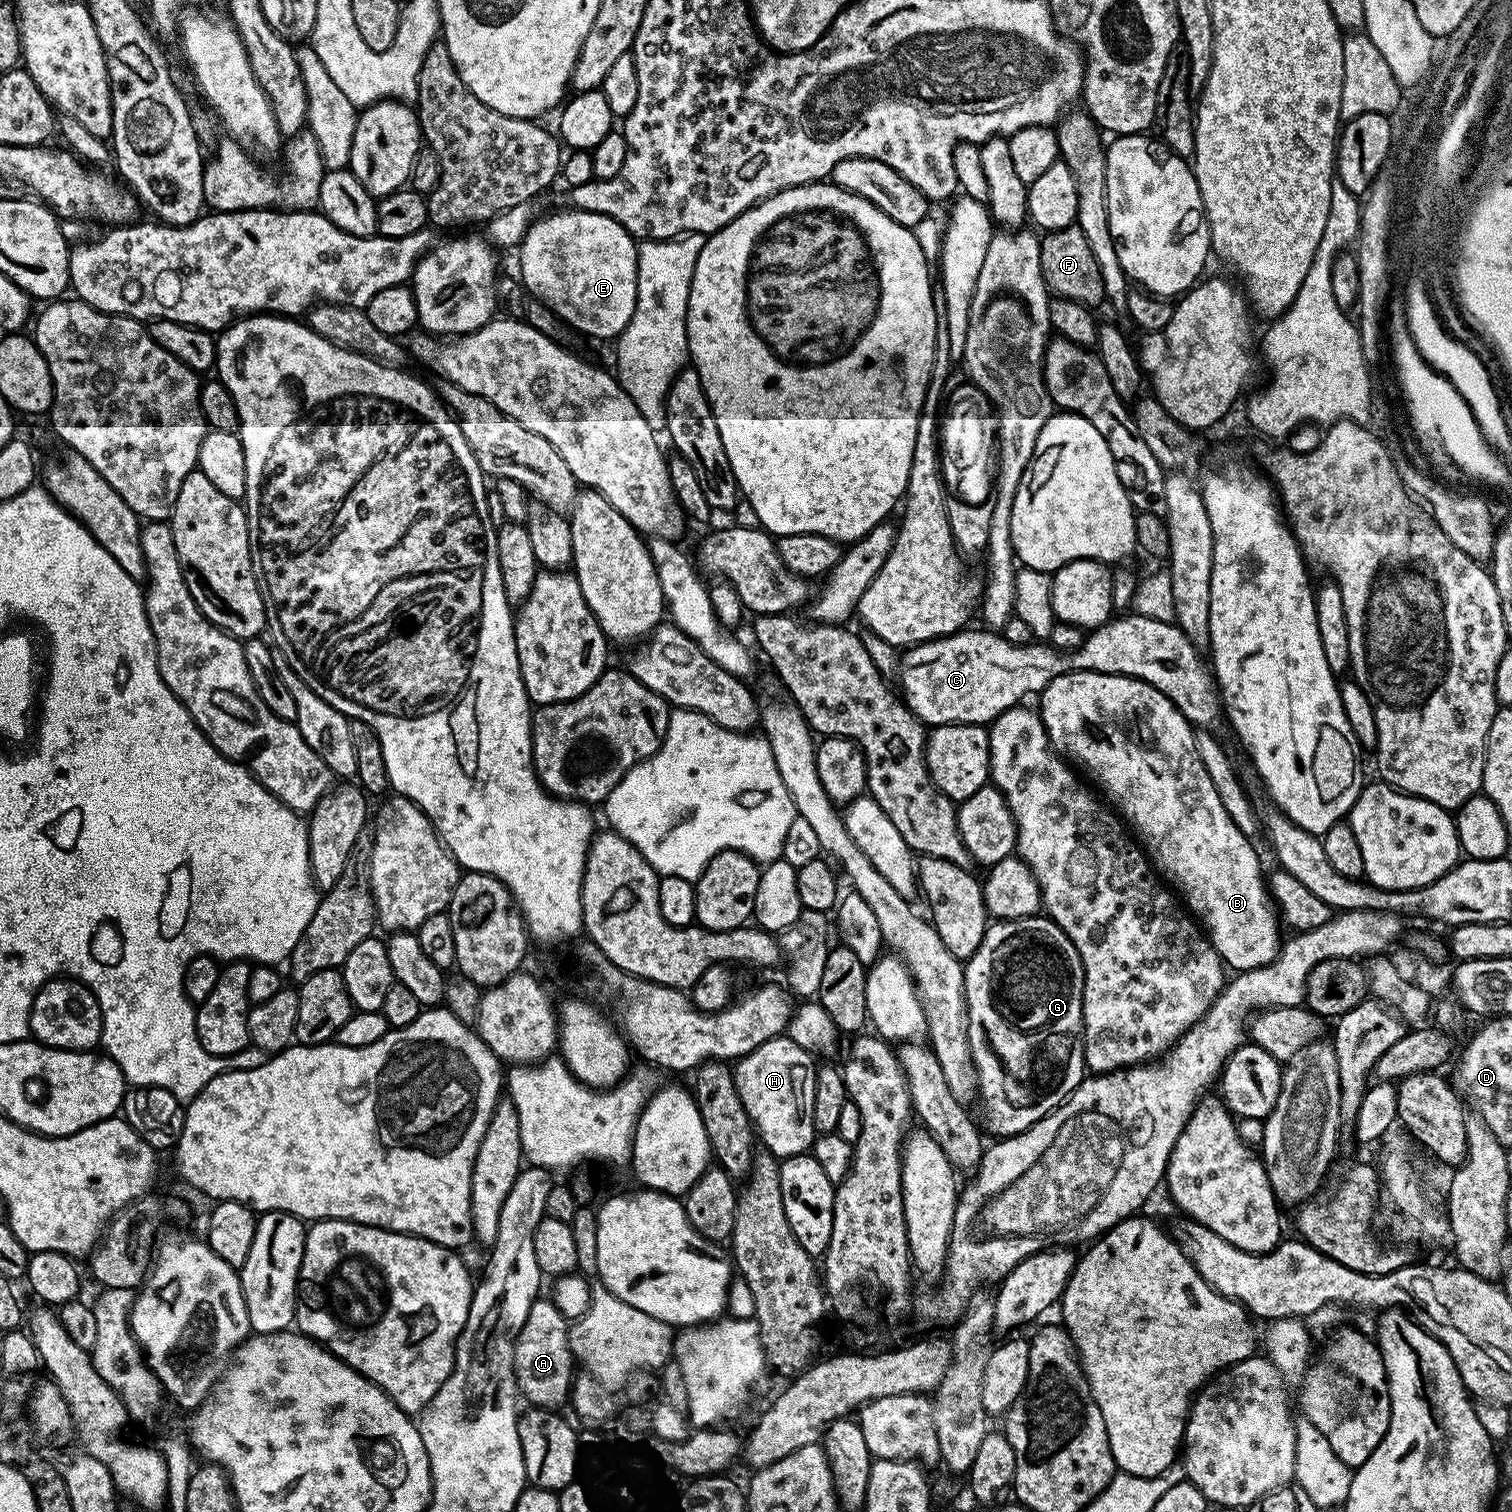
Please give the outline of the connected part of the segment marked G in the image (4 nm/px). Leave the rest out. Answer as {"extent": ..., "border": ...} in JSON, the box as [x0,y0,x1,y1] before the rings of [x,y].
{"extent":[964,914,1085,1138],"border":[[[1037,914],[1021,920],[998,920],[989,923],[984,932],[978,950],[964,964],[964,1006],[968,1017],[970,1032],[970,1051],[974,1069],[974,1084],[978,1089],[978,1100],[984,1103],[984,1120],[993,1132],[993,1137],[1003,1138],[1017,1136],[1034,1122],[1038,1122],[1047,1112],[1053,1112],[1064,1102],[1069,1094],[1085,1079],[1084,1067],[1084,1019],[1082,1018],[1082,1002],[1084,1001],[1084,967],[1082,958],[1070,942],[1070,938],[1047,915]]]}

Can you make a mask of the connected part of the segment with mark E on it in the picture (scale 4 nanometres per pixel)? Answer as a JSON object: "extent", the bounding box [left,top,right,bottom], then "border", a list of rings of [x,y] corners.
{"extent":[518,206,637,341],"border":[[[575,206],[569,207],[569,212],[552,212],[549,216],[533,219],[528,226],[528,231],[524,233],[524,239],[518,245],[518,253],[520,252],[520,273],[518,279],[526,289],[529,297],[535,298],[543,305],[547,305],[555,312],[556,316],[566,325],[577,328],[584,336],[593,336],[596,340],[615,341],[621,334],[622,330],[626,330],[626,326],[630,322],[630,318],[634,314],[634,306],[636,305],[636,249],[637,241],[630,235],[625,228],[618,222],[614,222],[614,218],[610,218],[606,214],[598,214],[597,212],[588,212],[584,208]]]}

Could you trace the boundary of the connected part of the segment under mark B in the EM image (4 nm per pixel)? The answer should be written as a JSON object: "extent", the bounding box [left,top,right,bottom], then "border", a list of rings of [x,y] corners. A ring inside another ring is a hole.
{"extent":[1038,672,1282,973],"border":[[[1068,672],[1065,676],[1057,678],[1055,684],[1048,684],[1044,687],[1043,692],[1039,693],[1039,700],[1038,711],[1044,723],[1048,740],[1053,748],[1069,761],[1077,760],[1082,767],[1089,768],[1092,771],[1093,778],[1100,783],[1101,789],[1099,788],[1099,791],[1119,809],[1123,819],[1133,829],[1136,827],[1144,835],[1145,841],[1143,840],[1143,843],[1146,845],[1146,852],[1150,857],[1151,863],[1159,869],[1163,879],[1170,882],[1173,889],[1179,892],[1180,888],[1181,893],[1179,892],[1179,895],[1186,901],[1187,911],[1202,925],[1203,931],[1208,939],[1212,941],[1214,950],[1219,954],[1220,959],[1224,961],[1225,965],[1229,969],[1236,968],[1232,970],[1241,973],[1269,964],[1278,955],[1282,947],[1282,935],[1280,936],[1282,924],[1278,919],[1275,907],[1270,903],[1266,887],[1266,872],[1260,869],[1260,856],[1256,853],[1255,846],[1252,845],[1253,841],[1249,837],[1244,836],[1242,830],[1238,830],[1238,826],[1234,826],[1230,814],[1226,814],[1226,806],[1222,806],[1222,798],[1218,798],[1218,790],[1214,790],[1214,782],[1210,782],[1210,774],[1206,774],[1206,766],[1202,766],[1202,758],[1198,758],[1196,732],[1193,725],[1189,724],[1188,719],[1173,706],[1170,698],[1163,696],[1154,686],[1150,686],[1141,680],[1136,680],[1132,676],[1111,676],[1101,672]]]}

